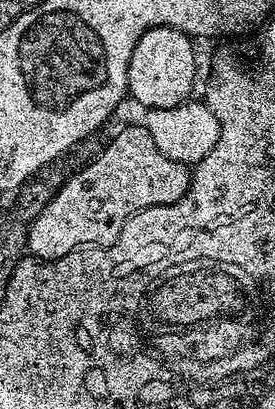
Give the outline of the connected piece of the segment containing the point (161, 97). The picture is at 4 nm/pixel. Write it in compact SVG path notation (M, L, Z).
M151 27L134 45L134 53L130 57L128 70L128 95L136 98L144 109L170 109L189 98L192 86L196 83L196 51L192 48L193 40L183 35L178 29L169 27Z

